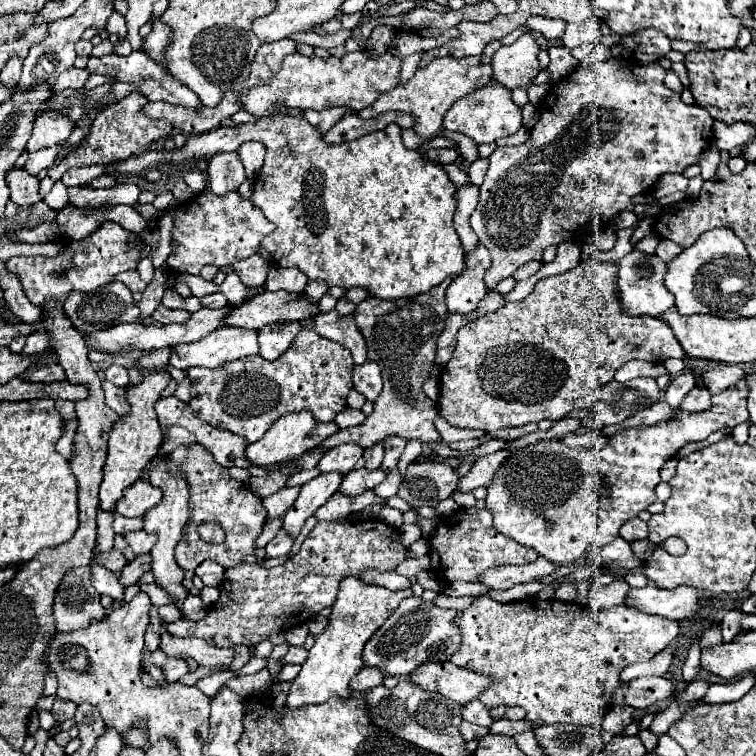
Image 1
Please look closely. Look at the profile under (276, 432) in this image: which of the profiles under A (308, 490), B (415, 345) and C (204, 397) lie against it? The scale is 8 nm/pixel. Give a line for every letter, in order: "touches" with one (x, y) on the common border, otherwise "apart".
A: apart
B: touches (326, 437)
C: touches (292, 412)

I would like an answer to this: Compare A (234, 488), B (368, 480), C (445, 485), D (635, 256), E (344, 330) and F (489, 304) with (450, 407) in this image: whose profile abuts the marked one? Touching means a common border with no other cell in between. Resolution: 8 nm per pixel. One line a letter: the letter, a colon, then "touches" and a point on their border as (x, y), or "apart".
A: apart
B: apart
C: apart
D: touches (620, 301)
E: apart
F: touches (489, 312)

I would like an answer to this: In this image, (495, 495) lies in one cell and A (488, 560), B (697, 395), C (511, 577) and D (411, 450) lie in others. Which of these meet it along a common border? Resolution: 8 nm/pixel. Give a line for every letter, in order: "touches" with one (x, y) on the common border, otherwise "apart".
A: touches (508, 535)
B: touches (697, 411)
C: touches (550, 560)
D: apart

